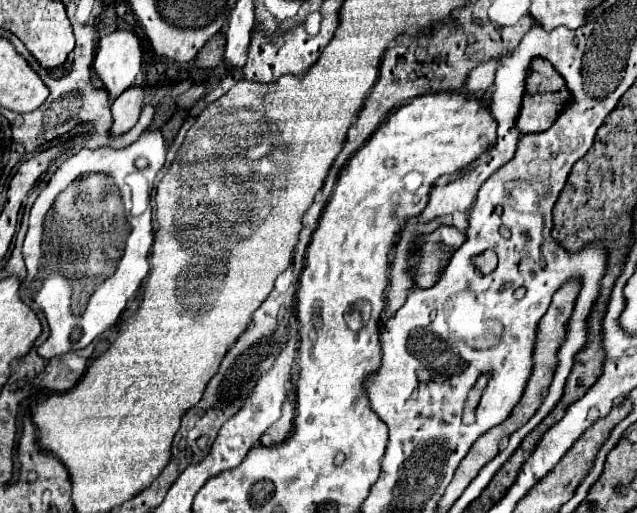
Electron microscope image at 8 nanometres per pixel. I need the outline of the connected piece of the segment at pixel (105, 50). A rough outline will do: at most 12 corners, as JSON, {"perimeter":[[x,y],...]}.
{"perimeter":[[128,30],[100,40],[94,68],[116,100],[142,70]]}

